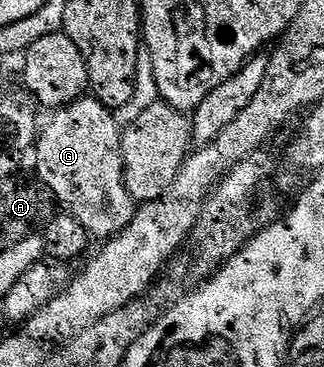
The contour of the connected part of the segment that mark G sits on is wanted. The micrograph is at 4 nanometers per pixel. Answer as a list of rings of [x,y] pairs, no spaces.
[[[87,96],[85,98],[80,98],[78,101],[73,102],[71,106],[63,106],[57,111],[58,114],[50,123],[45,123],[44,129],[39,133],[38,141],[36,143],[36,155],[38,154],[38,174],[37,177],[48,187],[51,193],[54,195],[55,199],[59,203],[67,202],[69,209],[73,211],[76,217],[89,228],[91,231],[96,232],[99,230],[100,233],[106,234],[105,236],[113,235],[115,232],[121,232],[130,225],[133,221],[134,215],[138,213],[139,203],[136,201],[133,194],[131,194],[129,187],[127,186],[127,173],[126,173],[126,157],[123,154],[123,139],[124,130],[120,125],[118,127],[118,122],[114,119],[115,111],[111,107],[107,106],[101,98],[97,96]]]

